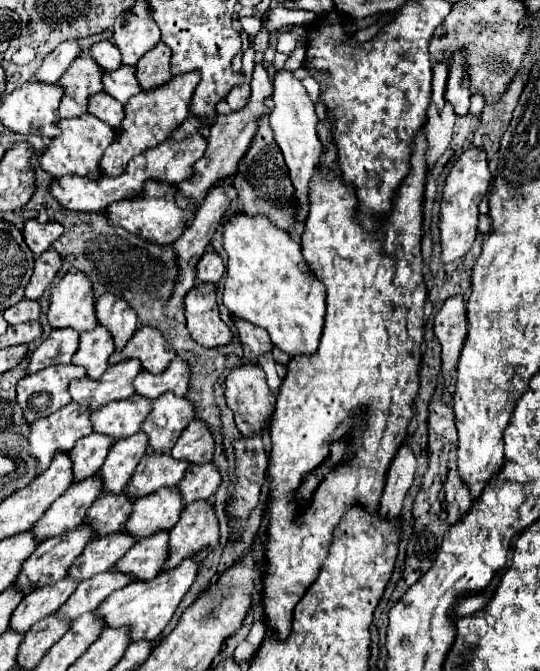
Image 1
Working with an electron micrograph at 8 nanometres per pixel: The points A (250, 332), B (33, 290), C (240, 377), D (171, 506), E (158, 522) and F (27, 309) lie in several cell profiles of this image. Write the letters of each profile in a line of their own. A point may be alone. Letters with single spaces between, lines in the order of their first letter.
A
B
C
D E
F

